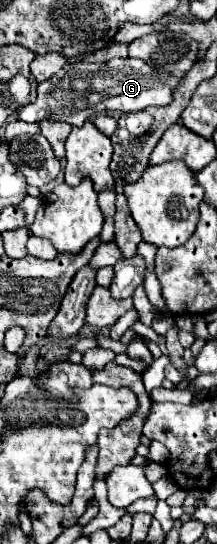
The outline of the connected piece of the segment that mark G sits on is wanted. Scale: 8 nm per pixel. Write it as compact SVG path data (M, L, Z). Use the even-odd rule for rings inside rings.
M112 59L108 63L78 61L78 63L70 63L70 65L62 67L52 79L40 83L36 101L28 103L26 107L22 107L22 111L18 113L18 119L26 121L26 123L52 119L52 121L66 121L70 125L80 125L86 119L94 119L96 115L106 113L106 111L132 113L132 111L146 109L150 105L158 105L160 107L160 105L168 105L172 101L172 89L178 85L178 81L180 81L180 77L168 75L168 73L162 73L162 77L160 77L152 67L148 67L140 59Z

